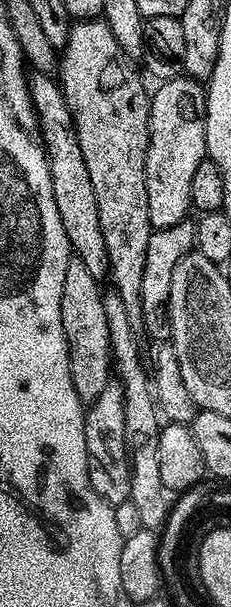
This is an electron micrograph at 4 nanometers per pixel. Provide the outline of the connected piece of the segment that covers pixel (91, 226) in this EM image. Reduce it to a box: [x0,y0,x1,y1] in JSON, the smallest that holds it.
[27,72,111,279]

